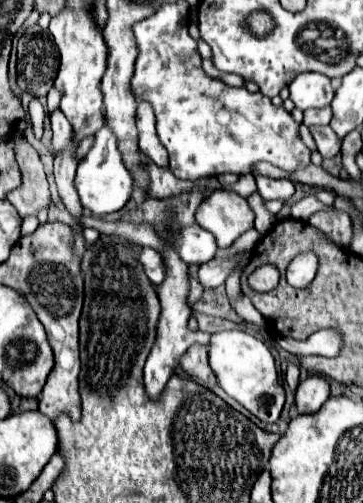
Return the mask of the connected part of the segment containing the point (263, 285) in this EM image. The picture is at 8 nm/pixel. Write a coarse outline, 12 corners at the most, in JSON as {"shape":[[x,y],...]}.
{"shape":[[272,264],[258,267],[249,285],[268,292],[279,283],[280,274]]}

